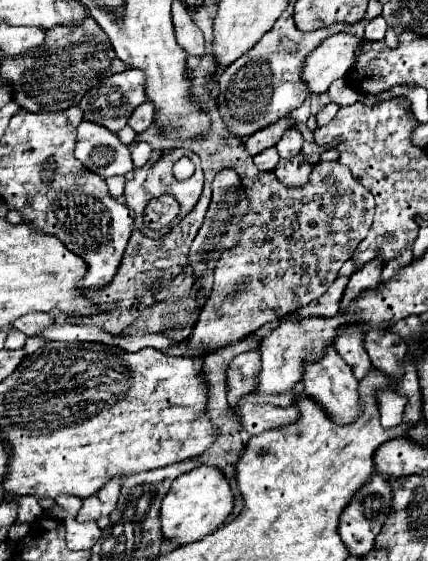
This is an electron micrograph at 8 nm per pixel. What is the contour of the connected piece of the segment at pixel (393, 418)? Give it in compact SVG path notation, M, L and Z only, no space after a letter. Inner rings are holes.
M385 389L385 393L379 393L379 403L381 403L381 425L383 427L395 427L401 421L403 407L405 407L405 397L391 393Z

